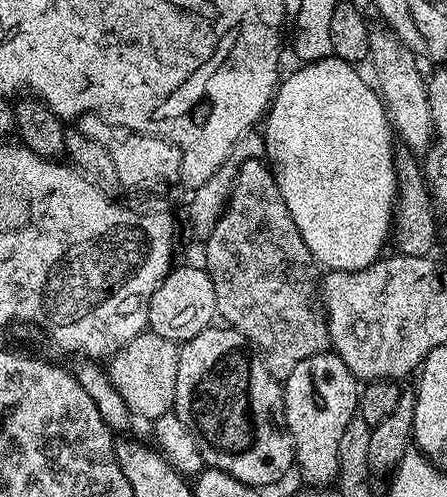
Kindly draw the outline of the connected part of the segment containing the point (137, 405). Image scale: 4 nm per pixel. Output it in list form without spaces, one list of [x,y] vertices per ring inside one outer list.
[[[152,331],[141,332],[108,360],[108,371],[116,394],[124,398],[131,417],[138,416],[146,422],[160,418],[160,414],[171,411],[176,398],[176,370],[178,369],[179,345]]]

